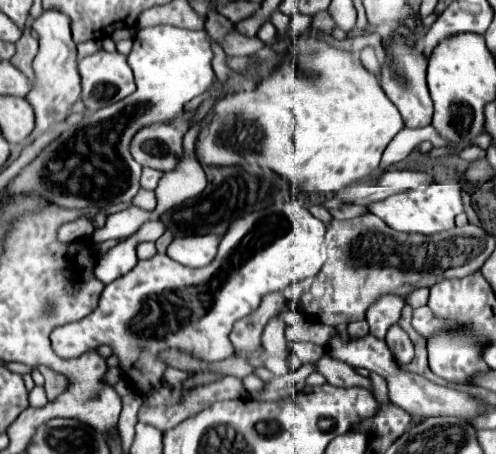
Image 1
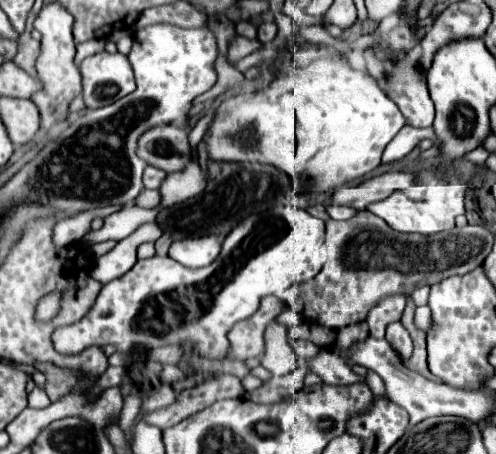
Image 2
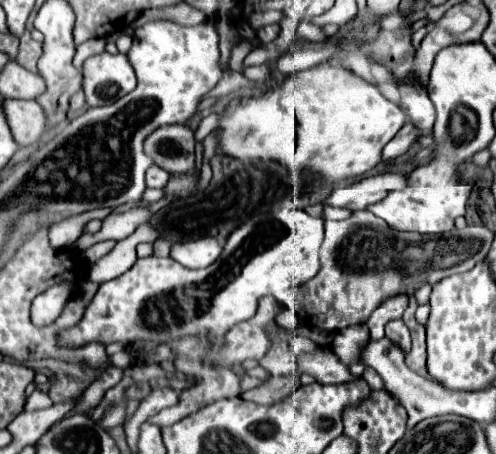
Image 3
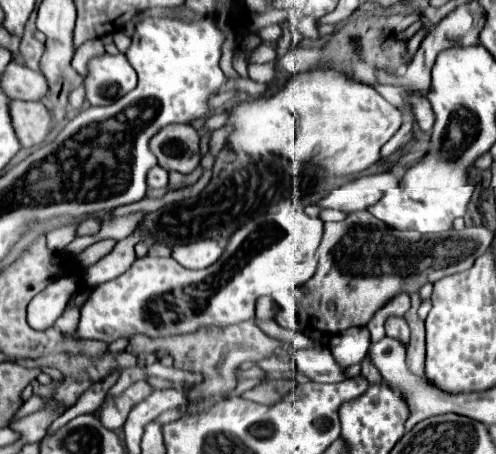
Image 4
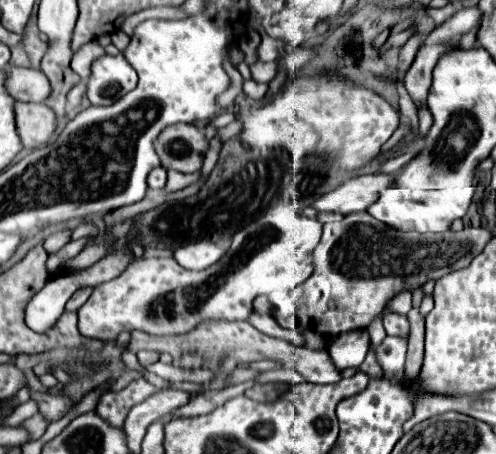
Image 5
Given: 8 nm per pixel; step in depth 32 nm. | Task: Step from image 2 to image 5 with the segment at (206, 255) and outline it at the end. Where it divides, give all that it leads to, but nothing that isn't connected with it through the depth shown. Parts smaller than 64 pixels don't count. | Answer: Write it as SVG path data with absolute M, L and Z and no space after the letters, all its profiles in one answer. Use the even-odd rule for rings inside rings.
M208 240L188 244L174 252L176 262L186 270L206 270L212 264L216 264L222 256L224 256L224 250Z

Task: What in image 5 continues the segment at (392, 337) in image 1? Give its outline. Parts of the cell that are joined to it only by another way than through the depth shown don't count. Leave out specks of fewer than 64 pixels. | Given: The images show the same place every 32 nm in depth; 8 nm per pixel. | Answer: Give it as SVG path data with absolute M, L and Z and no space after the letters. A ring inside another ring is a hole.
M384 312L382 324L384 324L388 336L406 336L408 334L408 318L404 314Z

